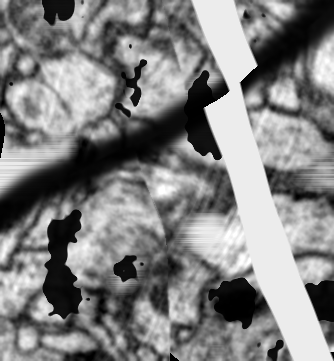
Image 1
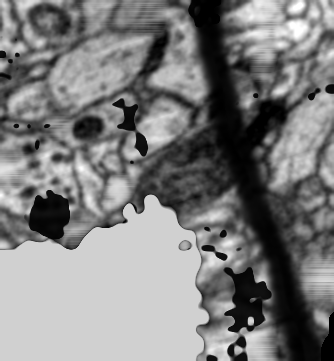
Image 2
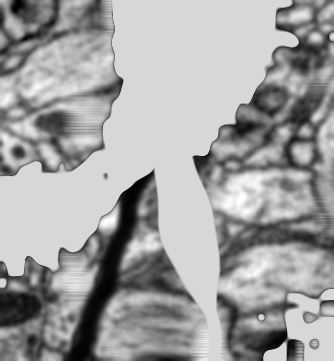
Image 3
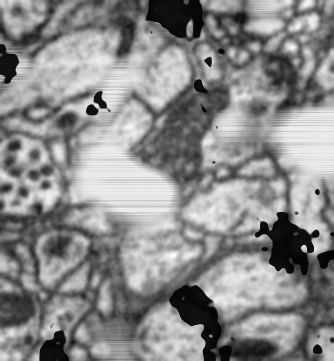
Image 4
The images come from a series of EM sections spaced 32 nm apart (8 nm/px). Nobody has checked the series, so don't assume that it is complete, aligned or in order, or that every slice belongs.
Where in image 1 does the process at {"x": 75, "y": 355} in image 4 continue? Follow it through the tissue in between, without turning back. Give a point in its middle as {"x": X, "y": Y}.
{"x": 29, "y": 332}

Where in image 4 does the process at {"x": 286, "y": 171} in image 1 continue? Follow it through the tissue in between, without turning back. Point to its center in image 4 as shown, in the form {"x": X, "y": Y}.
{"x": 237, "y": 207}

